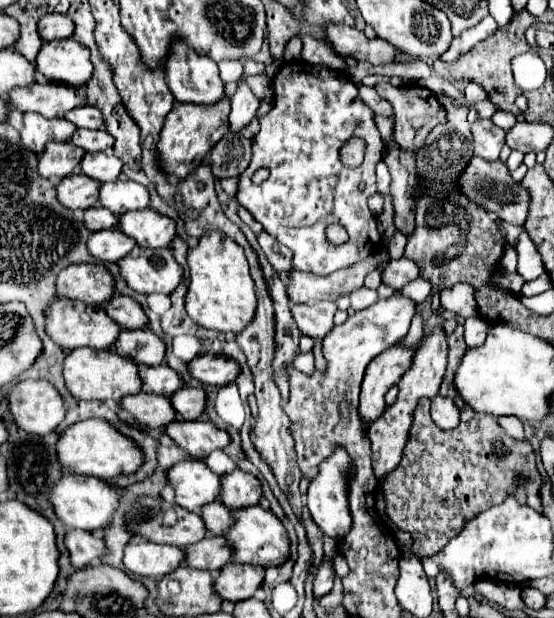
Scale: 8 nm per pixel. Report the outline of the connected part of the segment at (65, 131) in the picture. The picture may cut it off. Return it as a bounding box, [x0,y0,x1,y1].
[20,114,76,154]

